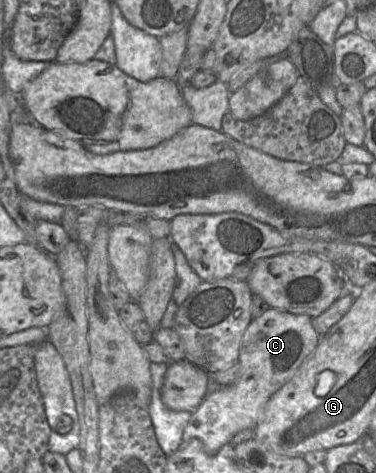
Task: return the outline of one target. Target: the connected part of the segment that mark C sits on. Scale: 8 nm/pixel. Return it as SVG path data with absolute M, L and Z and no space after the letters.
M269 308L261 316L252 319L246 328L239 349L238 364L240 375L231 385L210 390L201 404L192 412L183 435L182 443L198 438L209 455L216 454L224 445L229 444L242 430L254 428L261 419L264 408L271 398L296 373L303 361L315 350L321 336L312 325L312 318L286 311Z

